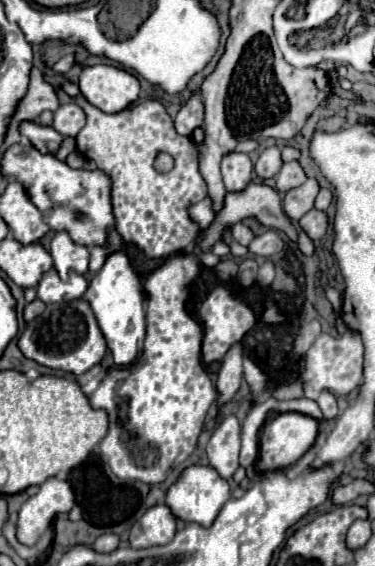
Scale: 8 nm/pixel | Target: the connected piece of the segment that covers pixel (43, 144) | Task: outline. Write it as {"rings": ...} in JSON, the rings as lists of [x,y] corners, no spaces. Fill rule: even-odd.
{"rings":[[[39,121],[19,123],[19,133],[25,135],[41,153],[55,155],[63,143],[63,135],[59,135],[59,131],[55,131],[51,125],[41,125]]]}

